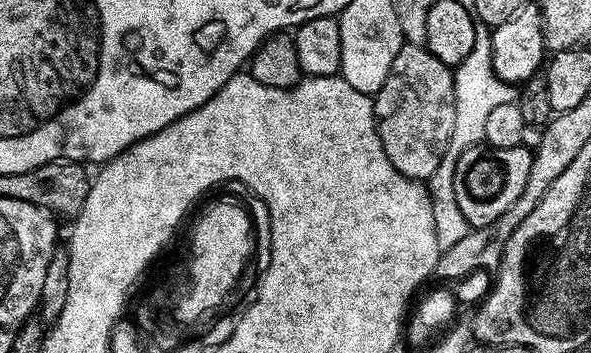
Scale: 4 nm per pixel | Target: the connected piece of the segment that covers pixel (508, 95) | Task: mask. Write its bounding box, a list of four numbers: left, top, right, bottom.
[429,25,517,248]

